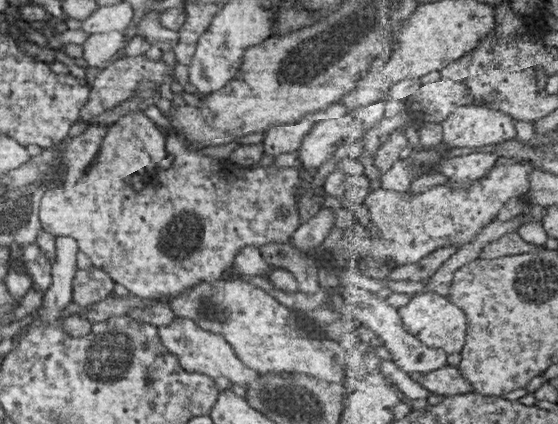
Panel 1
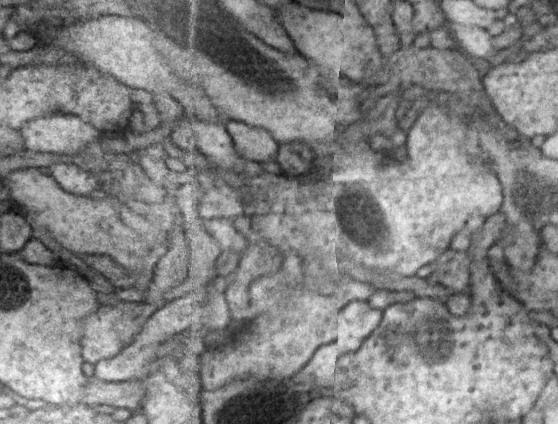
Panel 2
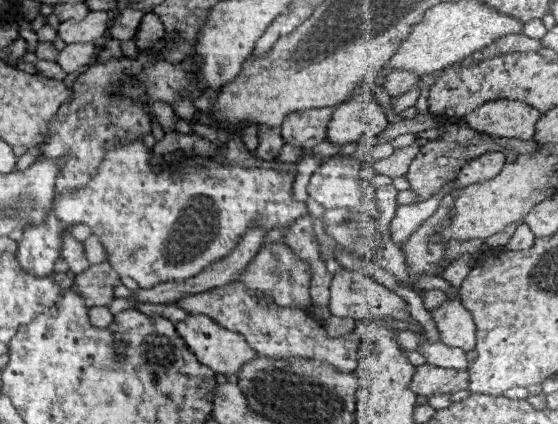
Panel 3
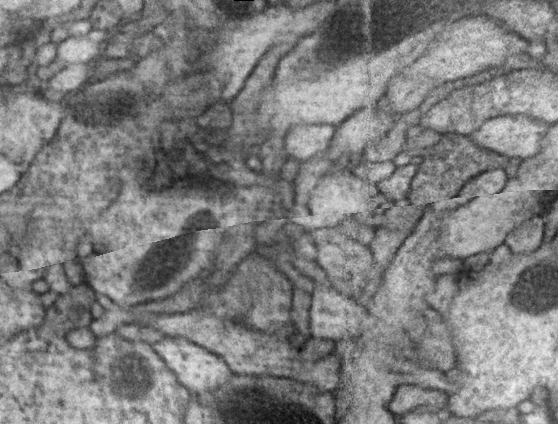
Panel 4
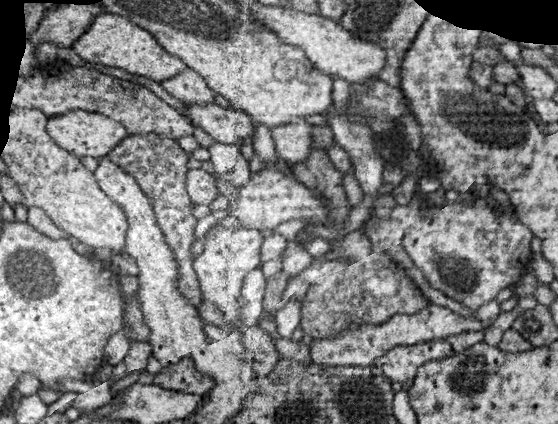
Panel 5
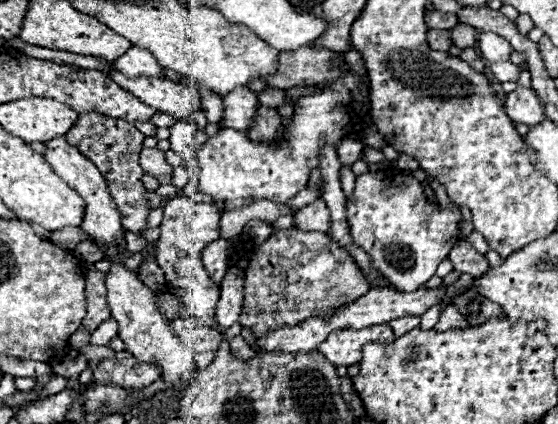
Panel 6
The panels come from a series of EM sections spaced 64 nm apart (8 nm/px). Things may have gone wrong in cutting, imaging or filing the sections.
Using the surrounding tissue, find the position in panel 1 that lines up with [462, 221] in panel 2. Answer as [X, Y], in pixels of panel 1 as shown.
[78, 239]

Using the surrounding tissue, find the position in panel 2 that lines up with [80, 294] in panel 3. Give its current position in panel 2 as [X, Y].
[476, 281]

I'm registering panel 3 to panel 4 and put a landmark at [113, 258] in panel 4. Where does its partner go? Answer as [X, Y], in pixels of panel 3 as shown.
[134, 236]

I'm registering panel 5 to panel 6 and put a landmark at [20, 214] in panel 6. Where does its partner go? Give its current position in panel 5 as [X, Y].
[60, 227]

